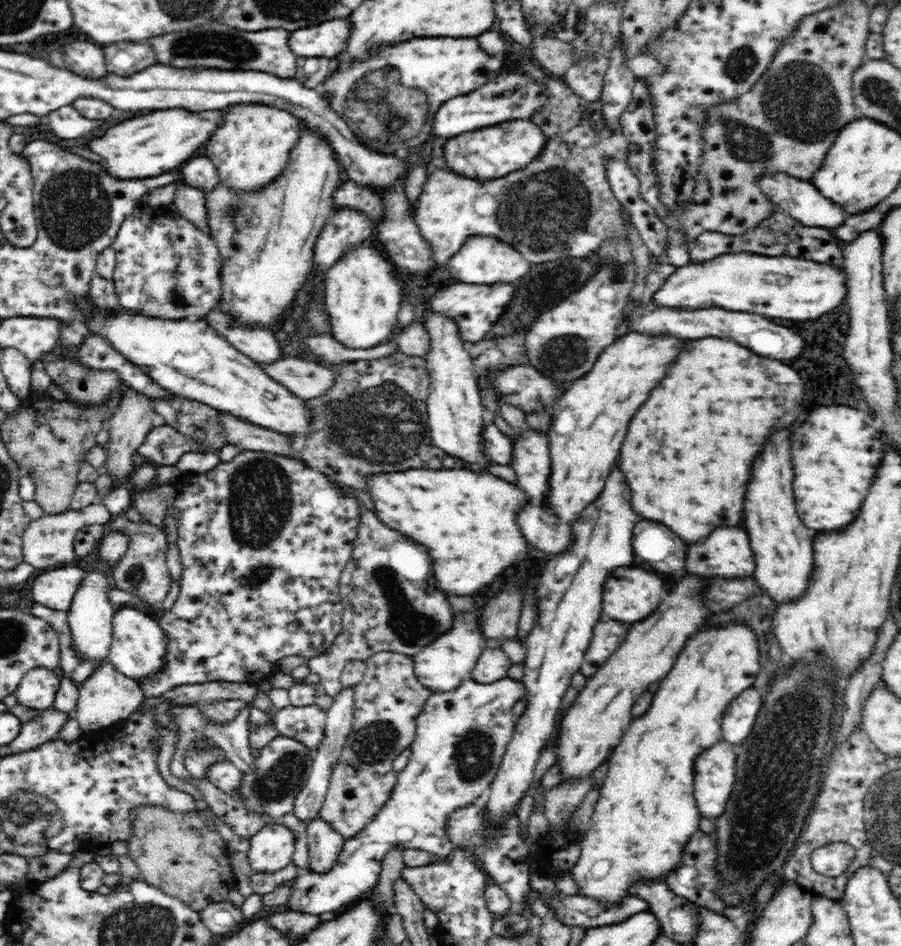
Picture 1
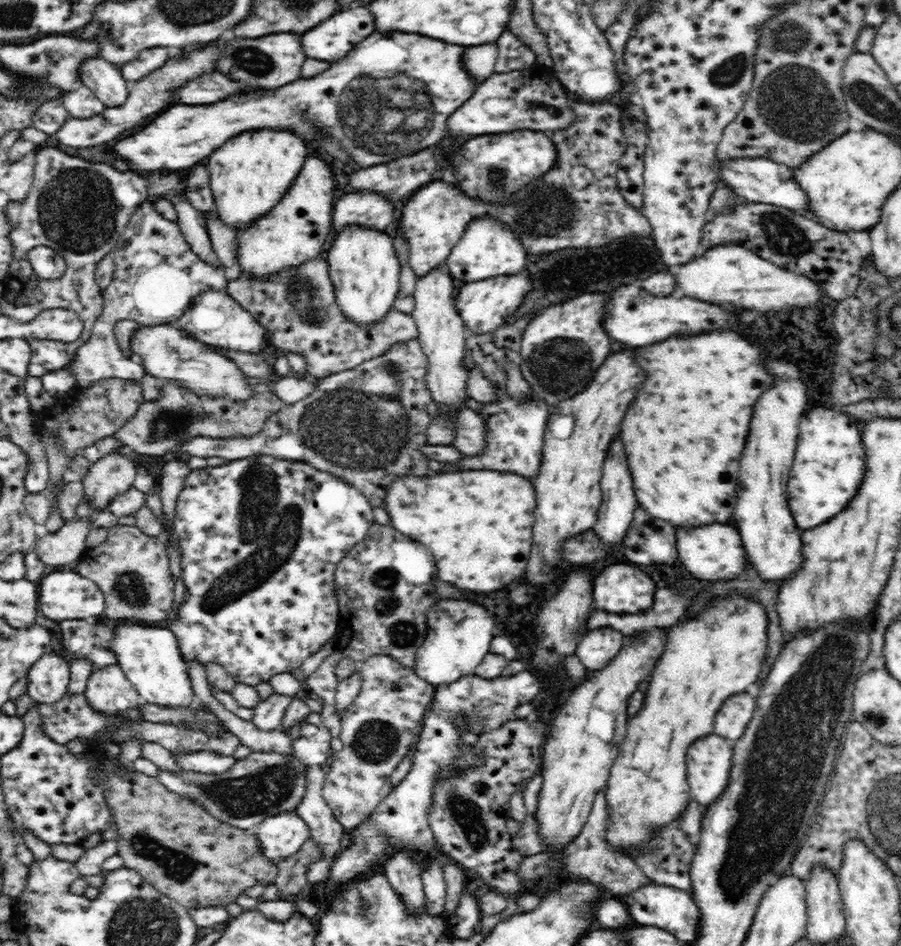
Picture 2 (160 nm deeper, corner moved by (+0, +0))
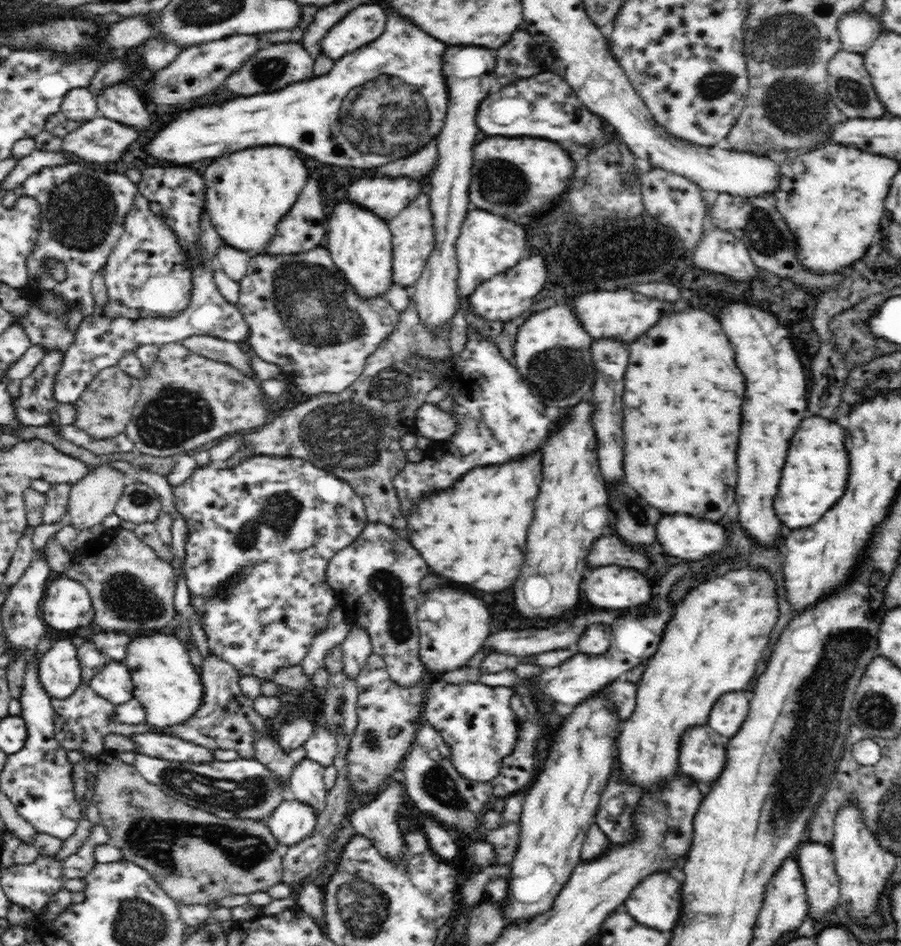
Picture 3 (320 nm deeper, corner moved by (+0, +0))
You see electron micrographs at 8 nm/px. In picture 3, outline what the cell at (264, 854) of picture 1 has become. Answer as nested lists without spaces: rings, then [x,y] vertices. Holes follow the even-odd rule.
[[[290,796],[273,810],[267,825],[281,849],[303,841],[317,825],[318,812],[302,800]]]

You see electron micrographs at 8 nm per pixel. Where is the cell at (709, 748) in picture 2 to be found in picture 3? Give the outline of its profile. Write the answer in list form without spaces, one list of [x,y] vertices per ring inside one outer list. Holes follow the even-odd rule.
[[[710,726],[688,730],[688,738],[680,744],[680,770],[698,784],[706,782],[711,786],[723,773],[728,742],[730,737],[716,734]]]

